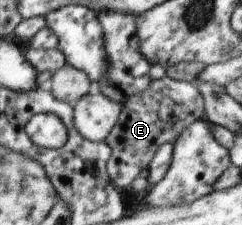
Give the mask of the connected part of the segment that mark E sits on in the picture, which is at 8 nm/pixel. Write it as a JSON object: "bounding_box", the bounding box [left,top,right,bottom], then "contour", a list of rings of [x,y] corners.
{"bounding_box":[104,74,205,189],"contour":[[[164,74],[158,80],[152,80],[145,91],[131,95],[122,107],[117,123],[104,139],[112,151],[107,162],[107,173],[117,189],[127,189],[139,173],[148,168],[161,145],[173,143],[183,129],[197,119],[205,118],[204,99],[197,86]]]}

